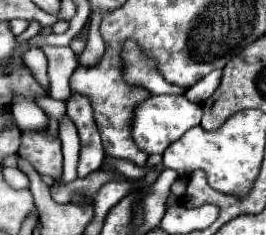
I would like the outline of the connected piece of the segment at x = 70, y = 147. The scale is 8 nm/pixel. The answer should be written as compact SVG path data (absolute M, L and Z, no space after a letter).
M64 117L60 121L60 141L62 141L62 151L64 151L64 173L62 181L55 182L55 185L62 186L68 181L76 179L76 167L78 167L78 153L80 153L80 139L76 125L72 123L70 117Z

